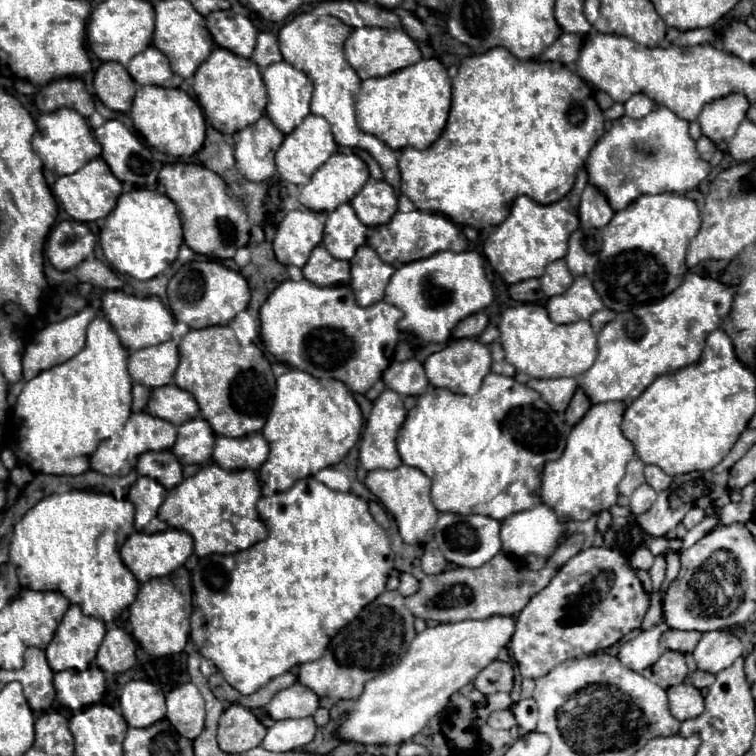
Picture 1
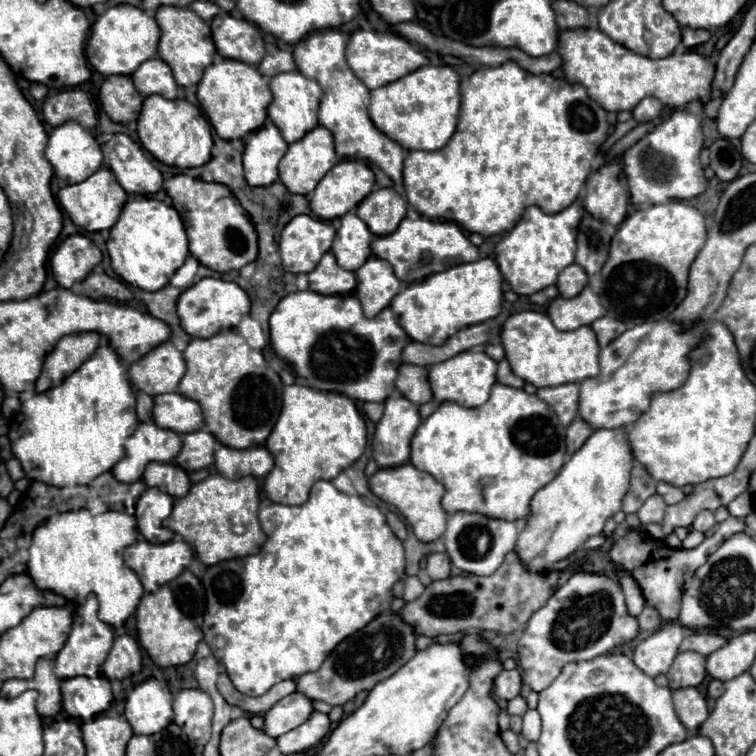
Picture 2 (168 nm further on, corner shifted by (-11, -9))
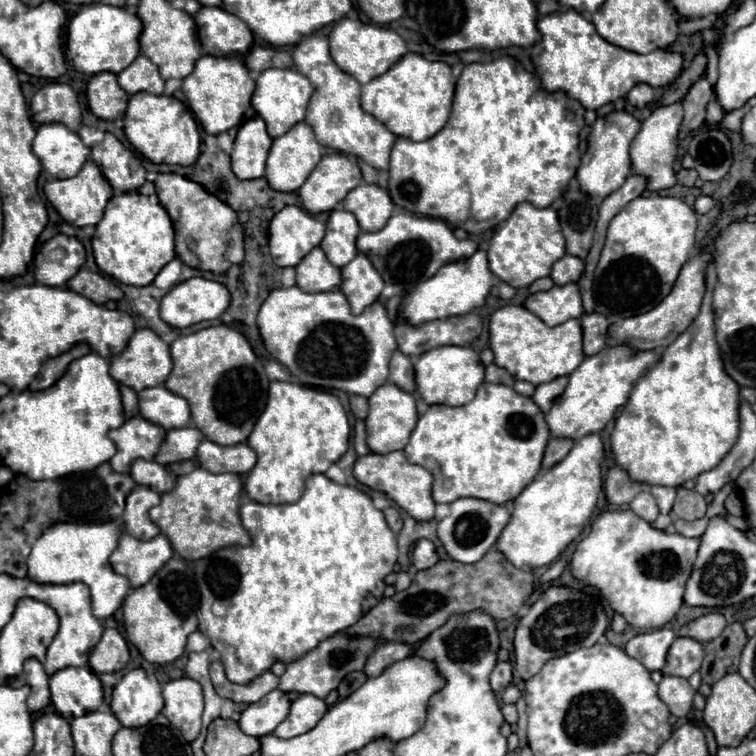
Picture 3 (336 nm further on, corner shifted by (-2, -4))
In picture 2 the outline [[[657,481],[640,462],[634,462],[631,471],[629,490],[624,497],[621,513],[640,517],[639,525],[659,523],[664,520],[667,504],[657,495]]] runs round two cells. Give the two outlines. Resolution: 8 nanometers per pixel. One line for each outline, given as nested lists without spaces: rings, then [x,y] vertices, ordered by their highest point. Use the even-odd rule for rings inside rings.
[[[634,462],[631,471],[629,490],[624,497],[621,513],[630,513],[634,516],[642,507],[644,501],[651,495],[657,494],[657,481],[648,473],[646,467],[640,462]]]
[[[651,495],[644,501],[642,507],[638,509],[634,517],[640,517],[638,521],[639,525],[647,525],[648,523],[661,524],[661,521],[664,520],[665,517],[666,506],[667,504],[660,495]]]

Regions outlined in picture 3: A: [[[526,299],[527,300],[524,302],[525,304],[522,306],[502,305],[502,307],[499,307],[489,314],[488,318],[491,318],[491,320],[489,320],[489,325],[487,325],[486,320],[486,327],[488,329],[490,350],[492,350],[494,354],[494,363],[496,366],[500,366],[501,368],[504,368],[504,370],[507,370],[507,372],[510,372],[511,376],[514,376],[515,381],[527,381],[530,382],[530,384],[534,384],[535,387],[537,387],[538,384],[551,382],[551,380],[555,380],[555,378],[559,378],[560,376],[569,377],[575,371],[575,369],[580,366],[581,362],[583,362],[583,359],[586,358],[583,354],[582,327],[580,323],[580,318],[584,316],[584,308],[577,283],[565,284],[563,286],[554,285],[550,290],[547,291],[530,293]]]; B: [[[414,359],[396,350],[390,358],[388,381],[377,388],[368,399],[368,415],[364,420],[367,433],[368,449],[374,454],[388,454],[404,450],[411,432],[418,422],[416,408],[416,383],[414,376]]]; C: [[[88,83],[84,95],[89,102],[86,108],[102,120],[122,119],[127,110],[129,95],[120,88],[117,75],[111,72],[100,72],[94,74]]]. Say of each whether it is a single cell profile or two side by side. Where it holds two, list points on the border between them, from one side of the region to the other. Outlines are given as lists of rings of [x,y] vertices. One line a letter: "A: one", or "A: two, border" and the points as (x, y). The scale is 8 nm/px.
A: two, border (522, 306), (532, 311), (549, 326), (557, 325), (566, 319), (579, 319)
B: two, border (387, 381), (401, 388), (414, 394)
C: one

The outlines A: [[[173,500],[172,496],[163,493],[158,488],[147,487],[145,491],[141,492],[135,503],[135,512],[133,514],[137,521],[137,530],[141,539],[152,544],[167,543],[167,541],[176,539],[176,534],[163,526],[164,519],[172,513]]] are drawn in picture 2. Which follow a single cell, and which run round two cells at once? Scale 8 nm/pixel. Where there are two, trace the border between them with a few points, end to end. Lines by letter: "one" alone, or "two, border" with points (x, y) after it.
A: one

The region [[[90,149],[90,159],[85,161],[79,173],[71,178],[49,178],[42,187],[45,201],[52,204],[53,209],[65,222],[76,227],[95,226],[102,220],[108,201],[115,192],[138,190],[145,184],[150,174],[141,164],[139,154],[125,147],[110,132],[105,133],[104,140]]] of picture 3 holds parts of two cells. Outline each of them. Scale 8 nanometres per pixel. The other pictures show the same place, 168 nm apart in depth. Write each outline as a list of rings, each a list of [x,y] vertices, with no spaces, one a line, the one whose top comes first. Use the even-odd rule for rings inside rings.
[[[110,132],[105,133],[104,140],[90,149],[90,159],[98,165],[114,192],[136,191],[148,179],[150,173],[141,164],[139,154],[125,147]]]
[[[92,159],[85,161],[83,167],[80,168],[80,172],[71,178],[49,178],[42,190],[45,201],[52,204],[53,209],[58,212],[65,222],[76,227],[93,227],[100,222],[109,199],[115,193]]]

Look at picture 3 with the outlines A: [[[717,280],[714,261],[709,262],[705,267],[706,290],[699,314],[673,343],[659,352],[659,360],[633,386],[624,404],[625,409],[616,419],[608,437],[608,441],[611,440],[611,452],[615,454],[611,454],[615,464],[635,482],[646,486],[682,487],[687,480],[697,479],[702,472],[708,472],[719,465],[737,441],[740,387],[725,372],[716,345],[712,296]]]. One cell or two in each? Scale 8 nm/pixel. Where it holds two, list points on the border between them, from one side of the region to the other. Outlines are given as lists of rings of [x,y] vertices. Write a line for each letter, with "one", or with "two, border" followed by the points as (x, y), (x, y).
A: one

